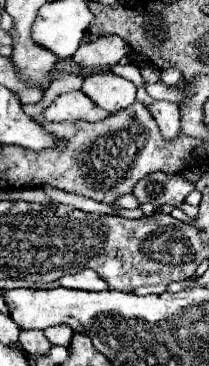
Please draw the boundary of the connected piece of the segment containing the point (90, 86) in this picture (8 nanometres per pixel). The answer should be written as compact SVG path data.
M112 72L88 76L82 84L82 92L106 112L116 112L136 100L136 86Z

